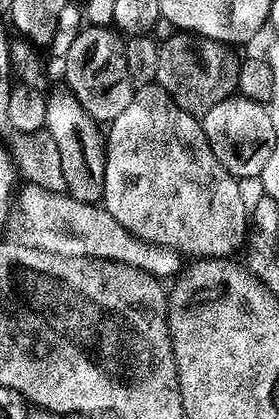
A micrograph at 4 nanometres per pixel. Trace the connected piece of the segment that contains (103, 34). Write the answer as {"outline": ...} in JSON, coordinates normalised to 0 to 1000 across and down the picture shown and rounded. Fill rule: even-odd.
{"outline":[[[312,60],[262,95],[240,138],[219,150],[222,196],[358,298],[394,298],[419,279],[434,279],[491,215],[487,200],[462,184],[462,155],[448,155],[441,105],[444,95],[423,72]]]}

